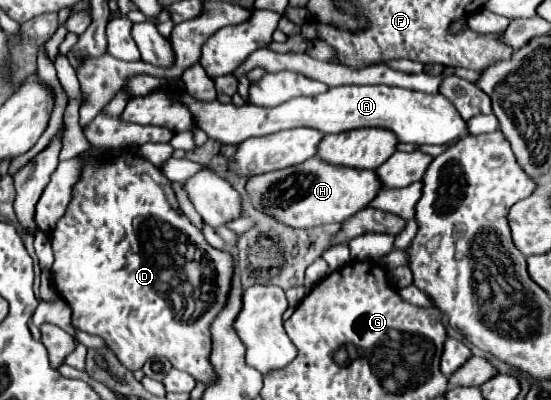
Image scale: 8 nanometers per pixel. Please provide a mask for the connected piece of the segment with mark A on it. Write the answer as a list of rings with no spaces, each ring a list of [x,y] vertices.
[[[336,86],[318,96],[292,98],[276,108],[260,108],[254,104],[236,108],[234,104],[220,104],[218,100],[198,102],[188,94],[180,100],[190,108],[198,128],[202,128],[210,138],[232,146],[250,136],[264,136],[290,128],[314,128],[324,134],[340,134],[356,128],[386,128],[392,130],[400,142],[448,144],[466,128],[458,110],[446,102],[442,94],[424,94],[394,86]]]

